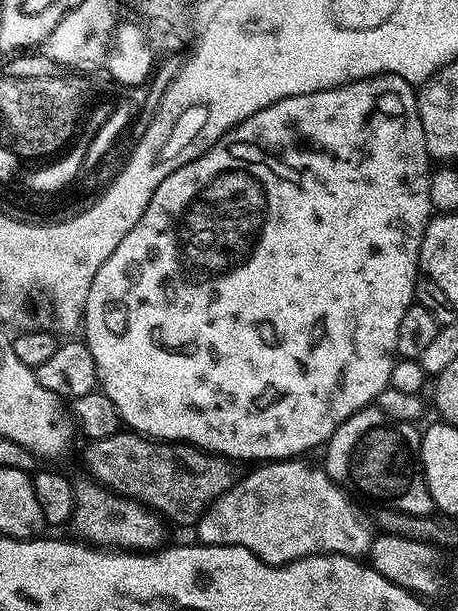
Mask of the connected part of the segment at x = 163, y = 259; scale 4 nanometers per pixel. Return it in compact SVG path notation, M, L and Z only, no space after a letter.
M373 75L369 79L356 79L353 83L345 83L342 87L332 87L326 91L316 91L306 95L296 95L287 97L251 117L247 117L242 123L232 127L218 143L211 145L195 161L175 169L171 177L167 177L159 184L159 189L151 193L151 201L147 201L147 209L143 209L143 217L135 221L135 229L119 241L115 248L115 253L103 261L103 269L95 273L91 289L87 293L85 302L85 317L83 320L83 341L91 349L91 357L95 357L97 366L97 382L100 390L104 391L107 397L115 405L119 413L122 424L128 430L137 432L154 441L176 441L188 443L194 447L199 447L203 451L214 455L220 455L230 461L237 459L257 459L253 461L276 461L279 459L296 459L304 456L304 451L309 451L312 447L320 448L328 443L330 437L357 411L364 411L370 406L369 403L378 398L381 392L389 386L391 369L397 354L397 338L399 337L399 321L403 321L403 313L415 301L415 292L419 282L419 253L421 252L421 242L425 236L425 230L429 224L431 216L434 214L431 205L431 185L429 184L429 172L431 170L431 160L427 153L427 141L423 141L423 121L419 121L419 109L417 108L417 91L414 84L403 81L403 77L398 75Z

